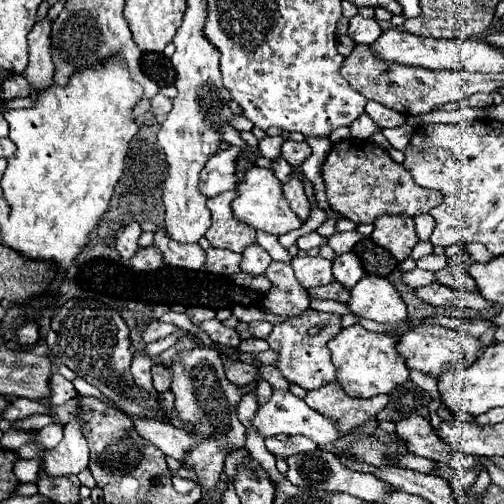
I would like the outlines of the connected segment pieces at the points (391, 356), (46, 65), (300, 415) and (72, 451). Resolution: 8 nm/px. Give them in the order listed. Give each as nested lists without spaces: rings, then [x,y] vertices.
[[[352,325],[342,329],[328,343],[328,349],[332,353],[332,363],[336,367],[336,381],[350,397],[366,399],[366,397],[394,391],[410,375],[408,367],[404,365],[404,357],[396,351],[396,343],[398,343],[398,337],[366,331],[362,325]]]
[[[44,17],[28,33],[30,61],[28,61],[28,67],[22,75],[30,81],[32,91],[48,87],[54,77],[54,73],[52,73],[54,63],[52,63],[52,51],[50,51],[50,31],[52,31],[52,21],[48,17]]]
[[[274,391],[270,401],[256,411],[256,417],[252,423],[264,439],[278,437],[278,435],[304,435],[304,437],[312,439],[314,443],[318,443],[320,447],[324,447],[324,445],[334,443],[336,439],[342,437],[334,419],[310,409],[302,399],[294,397],[290,391]]]
[[[76,421],[66,425],[64,439],[58,447],[41,451],[35,444],[27,443],[15,453],[20,459],[42,459],[44,471],[50,477],[78,475],[88,465],[88,445],[84,443],[84,435],[80,435],[80,427],[76,427]]]

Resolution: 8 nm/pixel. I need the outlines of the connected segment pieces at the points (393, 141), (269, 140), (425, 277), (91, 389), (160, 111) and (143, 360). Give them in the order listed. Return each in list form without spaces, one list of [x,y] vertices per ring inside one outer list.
[[[404,123],[404,125],[398,127],[398,129],[382,129],[382,133],[384,133],[384,137],[390,141],[390,145],[392,145],[394,149],[404,149],[404,147],[408,145],[414,129],[412,129],[408,123]]]
[[[280,135],[278,137],[264,137],[264,139],[258,141],[258,149],[266,159],[274,161],[280,155],[282,143],[284,143],[284,137],[280,137]]]
[[[414,269],[414,271],[408,271],[408,273],[404,273],[404,281],[412,287],[412,289],[416,289],[416,287],[424,287],[424,285],[428,285],[428,283],[434,283],[436,281],[436,275],[434,273],[430,273],[430,271],[424,271],[424,269]]]
[[[76,377],[72,380],[72,383],[74,384],[76,391],[81,395],[98,397],[98,399],[104,401],[104,403],[112,403],[110,399],[102,395],[99,389],[96,389],[96,387],[90,385],[81,377]]]
[[[160,93],[152,99],[152,109],[150,109],[152,115],[156,115],[156,117],[164,117],[170,109],[172,109],[172,99],[168,99],[168,97],[160,95]]]
[[[136,351],[134,353],[134,361],[132,361],[132,375],[136,379],[136,383],[140,383],[140,387],[152,391],[152,395],[158,395],[156,389],[152,387],[152,375],[150,375],[150,367],[154,365],[154,361],[144,353],[144,351]]]

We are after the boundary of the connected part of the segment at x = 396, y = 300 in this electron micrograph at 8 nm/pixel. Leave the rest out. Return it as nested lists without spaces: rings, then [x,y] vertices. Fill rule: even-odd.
[[[366,275],[354,285],[348,307],[352,313],[378,323],[400,323],[408,317],[396,287],[378,275]]]

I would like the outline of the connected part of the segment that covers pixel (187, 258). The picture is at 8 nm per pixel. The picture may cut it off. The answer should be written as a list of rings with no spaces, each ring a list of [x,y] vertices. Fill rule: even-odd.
[[[164,229],[156,231],[154,245],[164,253],[164,261],[172,267],[182,267],[190,271],[206,271],[206,253],[200,249],[200,245],[188,245],[178,243],[166,237]]]

